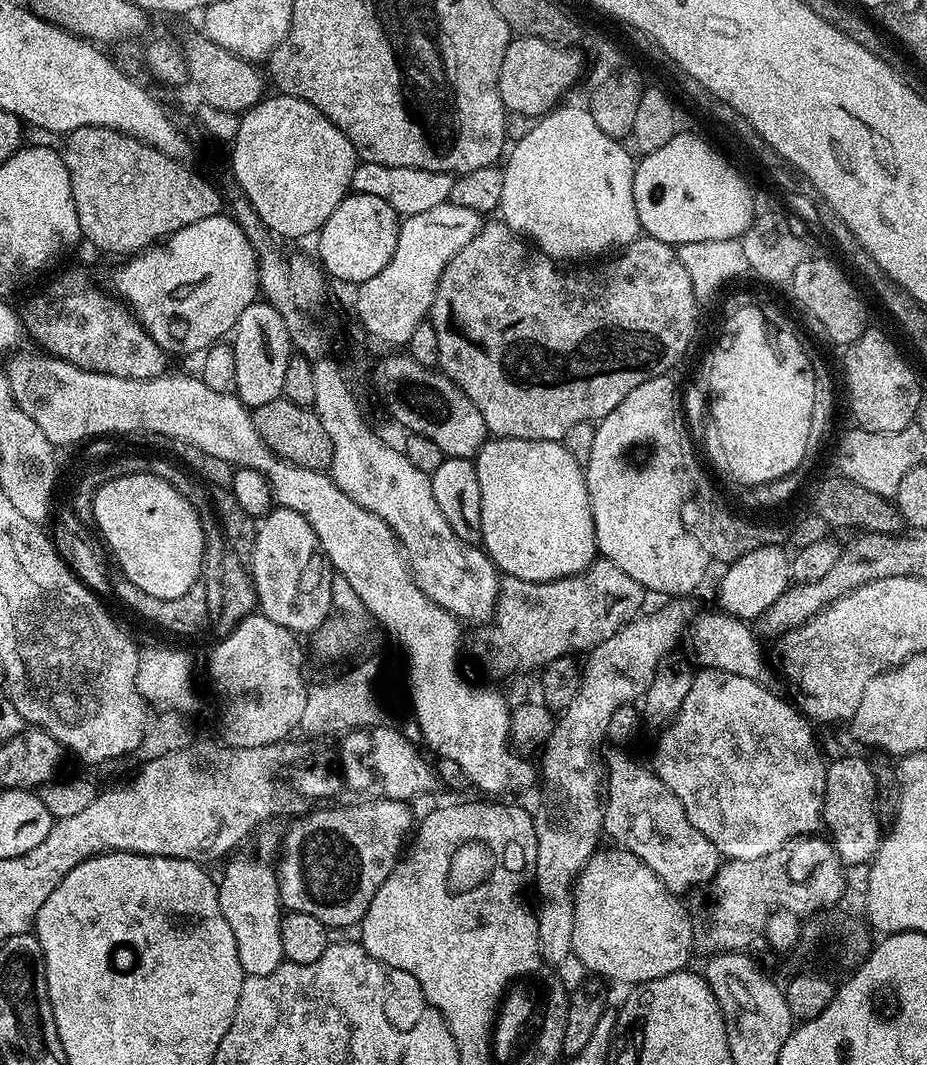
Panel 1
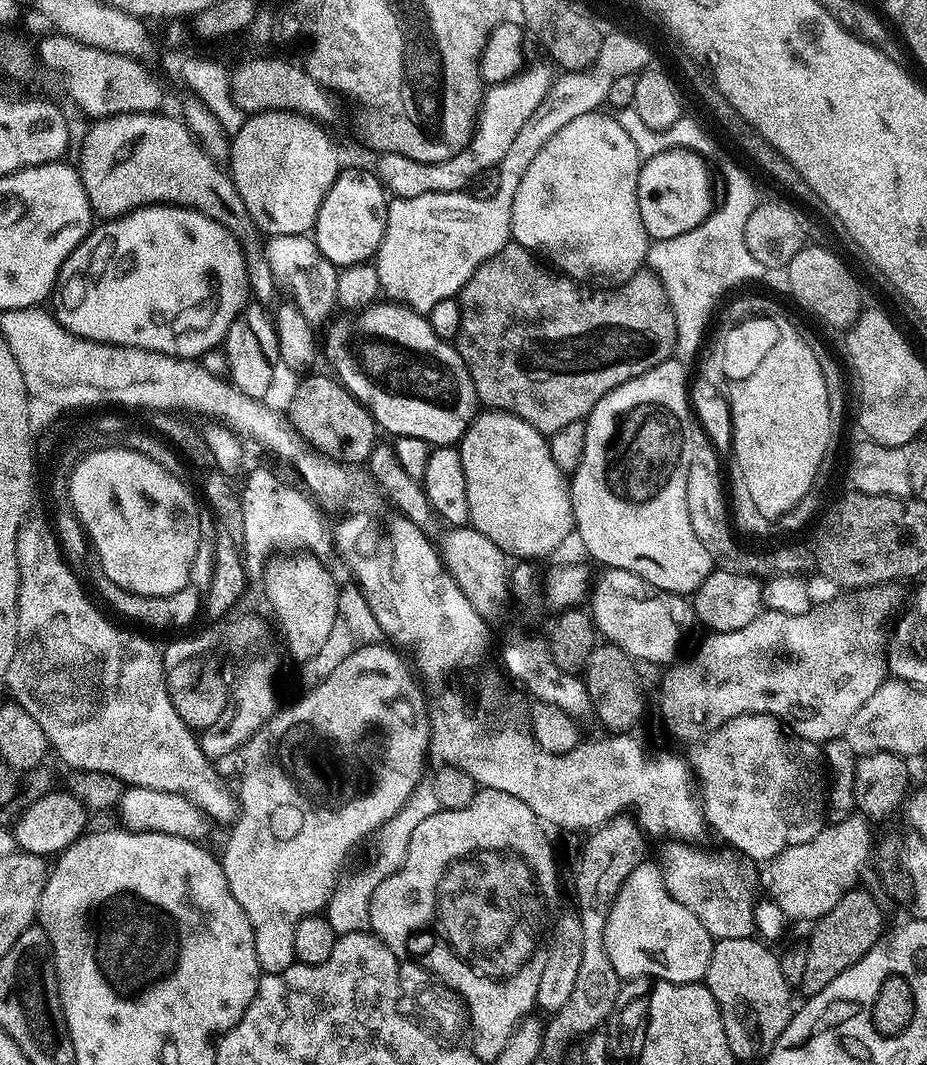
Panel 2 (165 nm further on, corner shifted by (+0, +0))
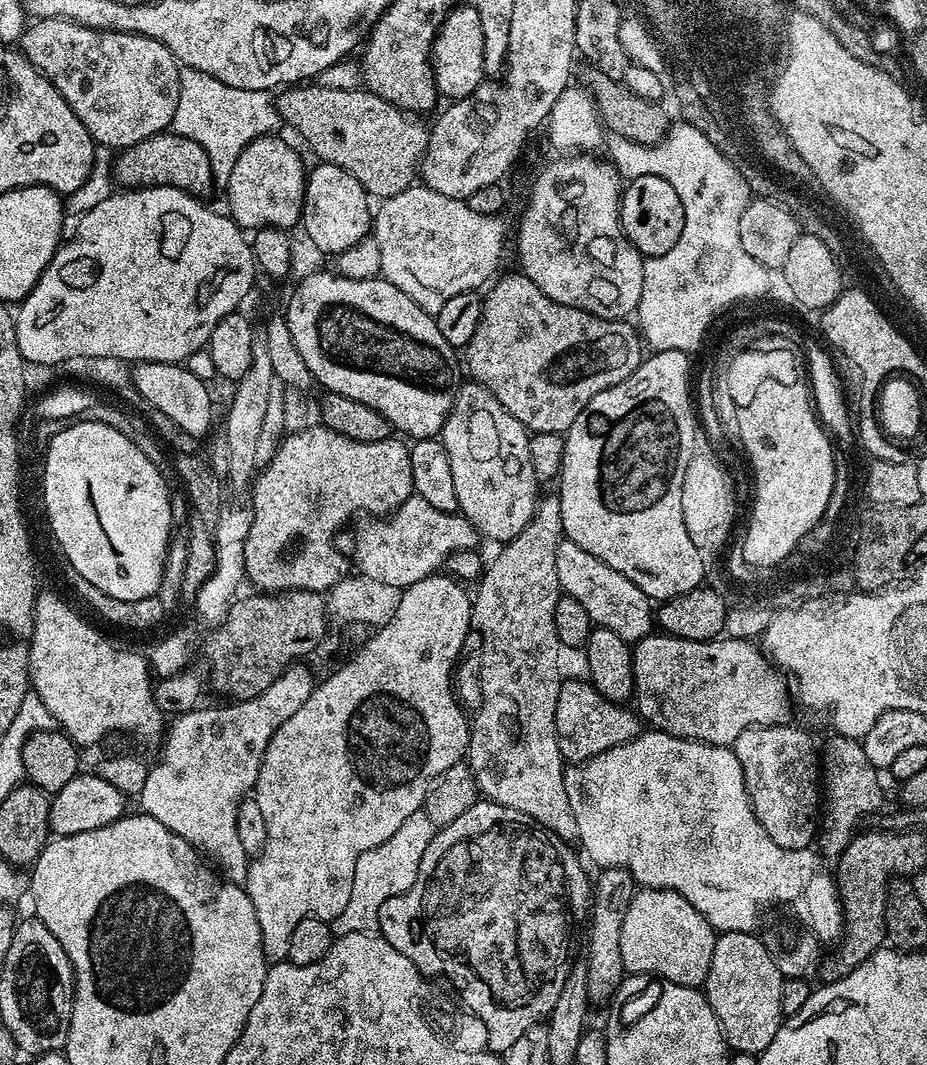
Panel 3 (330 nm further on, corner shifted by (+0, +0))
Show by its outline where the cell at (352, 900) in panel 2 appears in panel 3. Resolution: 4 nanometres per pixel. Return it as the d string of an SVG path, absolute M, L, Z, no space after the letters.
M424 810L410 814L386 842L366 850L358 858L354 866L354 886L350 890L350 902L346 902L346 910L331 921L333 933L345 936L355 932L372 932L380 919L382 902L410 890L418 878L418 870L422 866L422 854L426 854L426 846L436 837L438 827L430 820Z

